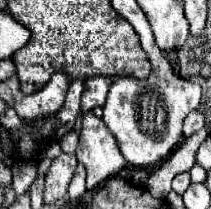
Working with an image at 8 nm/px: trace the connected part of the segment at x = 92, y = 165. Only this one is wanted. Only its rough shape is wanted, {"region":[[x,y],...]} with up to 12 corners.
{"region":[[83,114],[75,156],[93,190],[125,166],[115,136]]}

